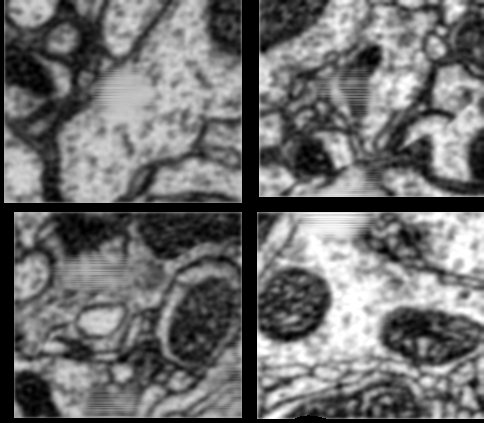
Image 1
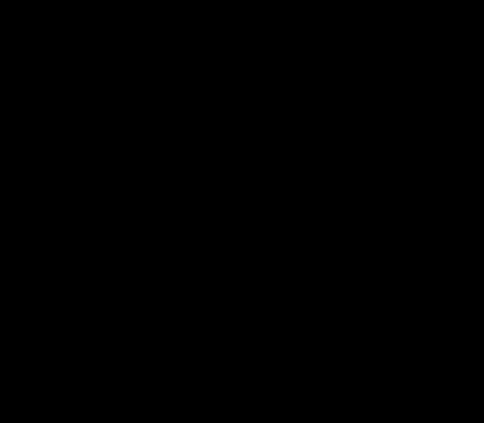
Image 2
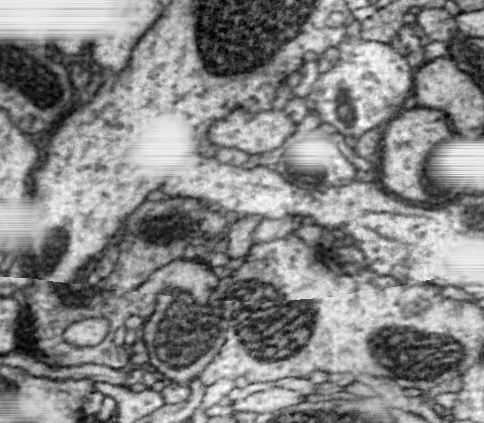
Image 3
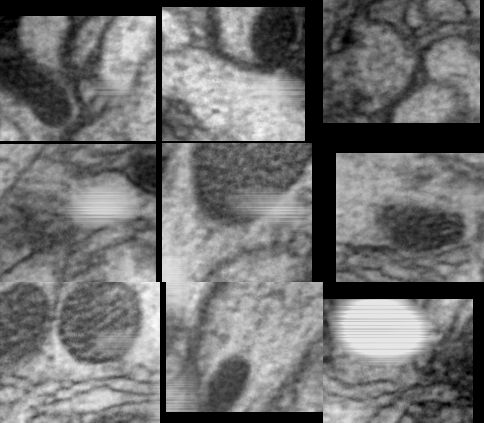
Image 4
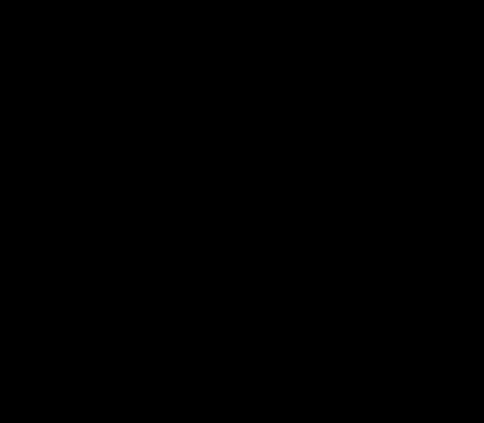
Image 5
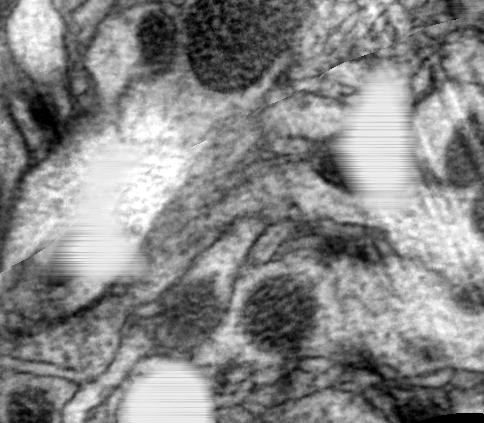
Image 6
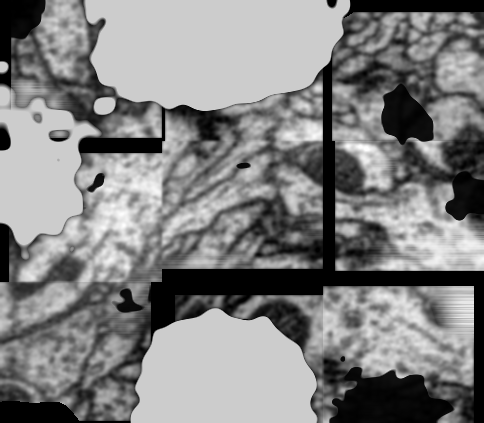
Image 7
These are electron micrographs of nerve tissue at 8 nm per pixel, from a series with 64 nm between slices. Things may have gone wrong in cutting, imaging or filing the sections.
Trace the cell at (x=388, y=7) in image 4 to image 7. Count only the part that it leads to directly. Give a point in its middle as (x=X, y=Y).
(x=392, y=58)

